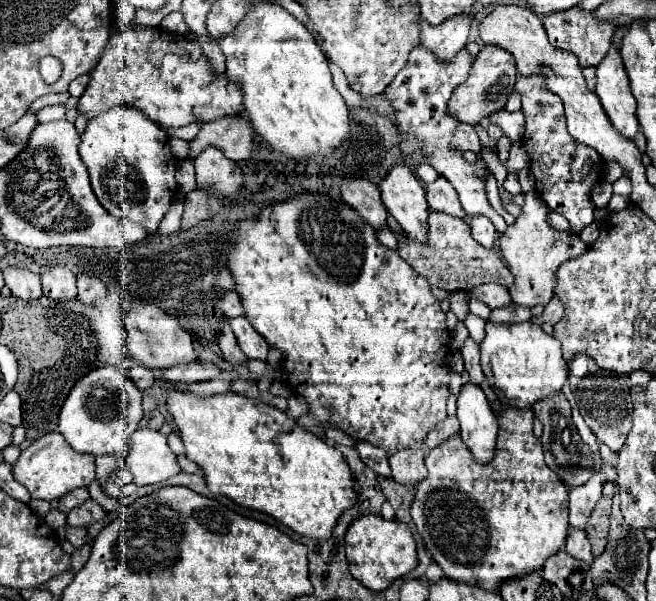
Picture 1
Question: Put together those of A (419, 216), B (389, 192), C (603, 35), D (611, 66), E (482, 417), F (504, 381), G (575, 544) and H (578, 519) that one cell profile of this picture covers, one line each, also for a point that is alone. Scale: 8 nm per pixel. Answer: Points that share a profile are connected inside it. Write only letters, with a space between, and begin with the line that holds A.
A B
C
D
E
F
G
H

